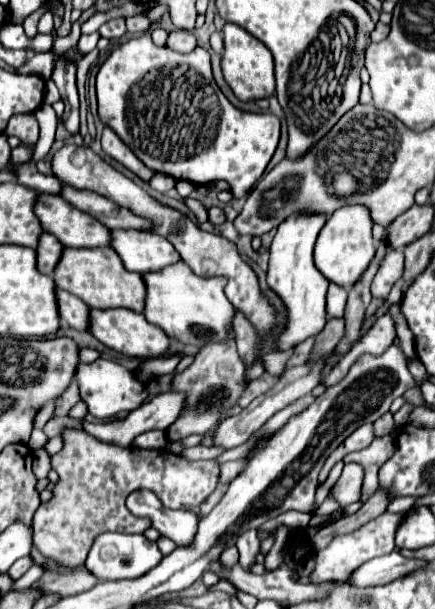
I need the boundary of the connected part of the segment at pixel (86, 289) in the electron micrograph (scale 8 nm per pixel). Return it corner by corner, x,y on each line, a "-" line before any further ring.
65,248
55,268
55,284
61,290
81,298
89,308
129,308
135,312
145,310
145,282
137,272
129,272
113,248

